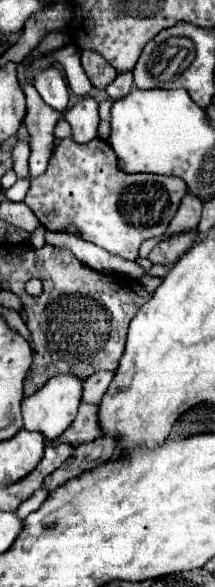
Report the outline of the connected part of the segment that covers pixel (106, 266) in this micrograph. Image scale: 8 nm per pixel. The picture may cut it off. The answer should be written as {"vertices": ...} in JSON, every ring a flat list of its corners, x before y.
{"vertices":[[48,231,46,243,70,249,82,263,86,263,88,267,92,267,100,273,120,273,120,275,128,275,132,279,142,279,144,275,163,278,169,270,164,265,154,265,150,270,145,271,136,261,128,261,118,255,112,255,112,253,108,253,108,251,104,251,104,249,100,249,100,247,96,247,76,235]]}

